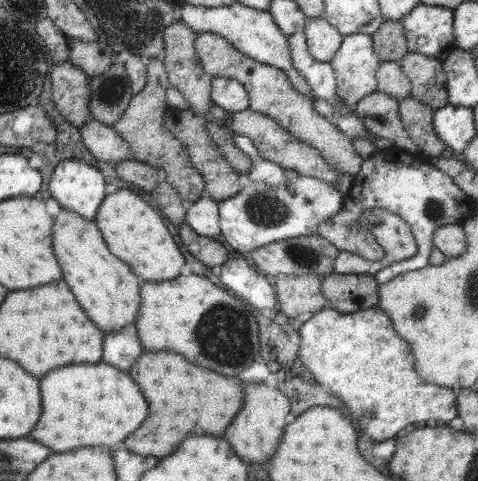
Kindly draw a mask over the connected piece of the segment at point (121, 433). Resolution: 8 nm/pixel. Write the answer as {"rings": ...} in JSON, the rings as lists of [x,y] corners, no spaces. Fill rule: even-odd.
{"rings":[[[103,362],[55,368],[41,380],[41,422],[29,434],[53,452],[81,446],[113,446],[139,428],[147,415],[147,403],[137,384],[121,370]]]}

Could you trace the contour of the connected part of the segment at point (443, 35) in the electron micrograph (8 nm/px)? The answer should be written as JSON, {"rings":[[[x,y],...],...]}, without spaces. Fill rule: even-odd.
{"rings":[[[417,4],[399,20],[405,32],[408,52],[419,53],[426,57],[439,59],[449,54],[454,47],[453,12],[451,9],[438,6]]]}

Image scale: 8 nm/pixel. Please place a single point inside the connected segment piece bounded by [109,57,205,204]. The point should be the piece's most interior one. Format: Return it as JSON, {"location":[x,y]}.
{"location":[149,141]}

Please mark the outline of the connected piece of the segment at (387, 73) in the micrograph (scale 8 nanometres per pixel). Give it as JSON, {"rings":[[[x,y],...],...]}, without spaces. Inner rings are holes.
{"rings":[[[380,61],[375,78],[377,92],[387,94],[395,100],[405,99],[410,95],[409,77],[403,74],[396,61]]]}

